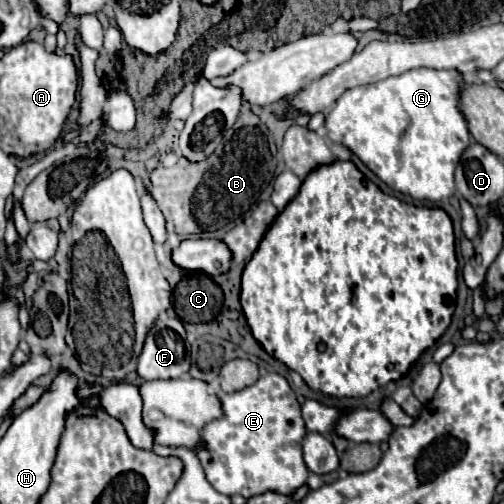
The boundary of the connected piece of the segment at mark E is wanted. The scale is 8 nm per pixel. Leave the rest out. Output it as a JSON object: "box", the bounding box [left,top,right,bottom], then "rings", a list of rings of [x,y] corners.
{"box":[197,372,309,498],"rings":[[[269,372],[239,392],[223,392],[221,404],[223,418],[201,430],[207,446],[197,450],[207,480],[215,490],[225,496],[241,494],[243,498],[251,498],[265,492],[293,494],[307,482],[309,470],[301,452],[301,440],[307,428],[301,416],[301,404],[281,374]]]}

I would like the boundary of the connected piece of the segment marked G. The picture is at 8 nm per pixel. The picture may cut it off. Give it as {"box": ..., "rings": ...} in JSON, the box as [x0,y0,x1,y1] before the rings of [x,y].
{"box":[325,68,471,202],"rings":[[[415,68],[399,76],[389,76],[373,84],[351,88],[327,114],[325,126],[329,130],[329,140],[351,148],[351,152],[355,152],[371,172],[375,172],[389,188],[399,190],[401,194],[433,202],[451,198],[455,192],[453,172],[461,160],[463,150],[471,144],[467,120],[459,110],[461,84],[463,76],[457,70]]]}

